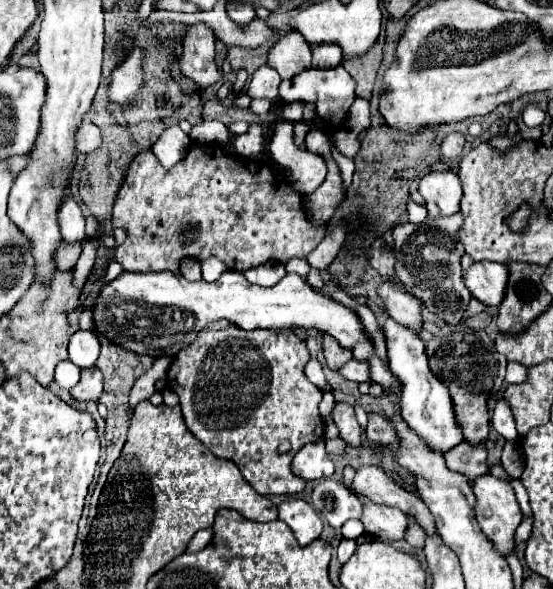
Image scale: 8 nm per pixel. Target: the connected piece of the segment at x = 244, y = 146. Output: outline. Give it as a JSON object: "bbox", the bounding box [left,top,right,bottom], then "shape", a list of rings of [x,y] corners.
{"bbox":[234,122,264,158],"shape":[[[254,122],[248,124],[248,132],[246,134],[234,138],[234,148],[244,158],[260,156],[262,146],[264,146],[264,132],[262,132],[262,126],[254,124]]]}

